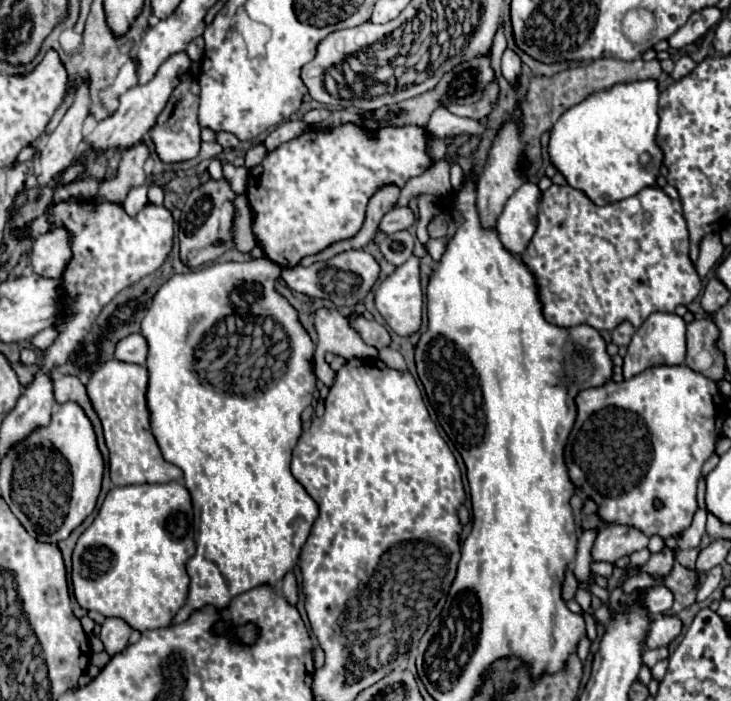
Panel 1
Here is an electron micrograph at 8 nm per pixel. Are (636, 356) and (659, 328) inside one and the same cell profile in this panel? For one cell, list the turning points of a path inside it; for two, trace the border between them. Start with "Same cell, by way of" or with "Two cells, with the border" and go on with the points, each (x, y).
Same cell, by way of (647, 354), (651, 345)

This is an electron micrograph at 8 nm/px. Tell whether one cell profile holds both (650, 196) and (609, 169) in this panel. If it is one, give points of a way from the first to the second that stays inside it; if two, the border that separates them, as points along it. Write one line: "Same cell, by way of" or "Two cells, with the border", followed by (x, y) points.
Two cells, with the border (611, 204), (630, 198), (630, 196), (634, 196), (634, 194), (643, 190), (646, 186), (653, 186), (655, 184)

